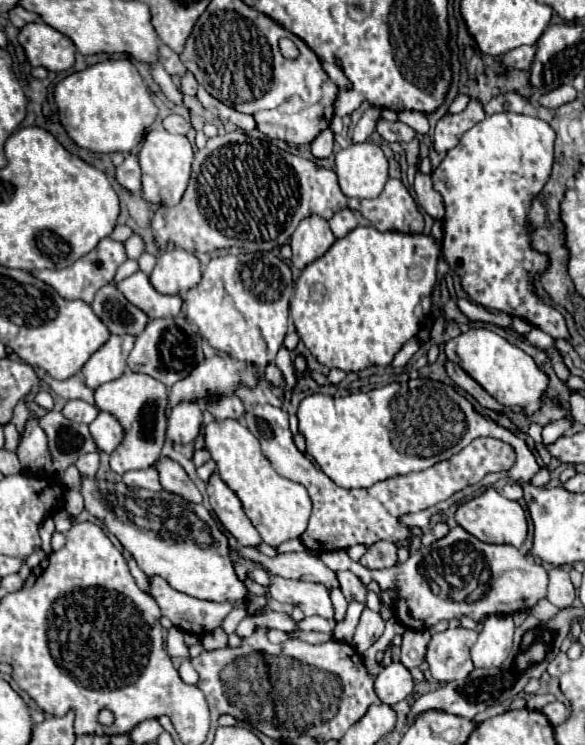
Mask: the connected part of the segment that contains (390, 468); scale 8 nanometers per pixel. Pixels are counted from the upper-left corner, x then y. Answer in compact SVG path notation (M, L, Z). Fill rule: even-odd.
M410 379L406 397L400 397L400 389L386 385L368 393L348 395L334 399L330 395L312 393L298 405L298 429L306 439L306 453L316 465L340 487L360 489L372 487L394 475L410 471L422 471L438 461L444 461L464 449L476 437L492 437L506 441L516 451L514 467L502 473L502 477L526 483L540 469L532 449L522 437L500 427L488 417L476 413L472 403L456 393L454 387L432 379ZM392 407L396 407L396 419L392 419Z

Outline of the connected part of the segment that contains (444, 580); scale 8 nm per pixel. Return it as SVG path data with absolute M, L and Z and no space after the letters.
M454 527L434 545L420 547L410 553L406 563L390 569L372 571L352 561L344 549L322 553L320 559L334 571L352 571L364 585L376 581L382 591L396 591L394 615L406 629L428 629L442 619L472 617L480 621L488 615L512 615L536 605L546 597L548 573L540 563L534 563L512 545L490 545L478 541L462 527Z

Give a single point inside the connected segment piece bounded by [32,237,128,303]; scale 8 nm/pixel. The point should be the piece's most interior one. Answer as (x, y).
(79, 281)

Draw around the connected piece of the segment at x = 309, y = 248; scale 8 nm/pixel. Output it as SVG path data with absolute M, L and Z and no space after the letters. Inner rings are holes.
M314 215L304 219L290 239L290 247L294 253L292 265L298 269L304 269L306 265L322 257L334 241L336 237L326 219L314 217Z

